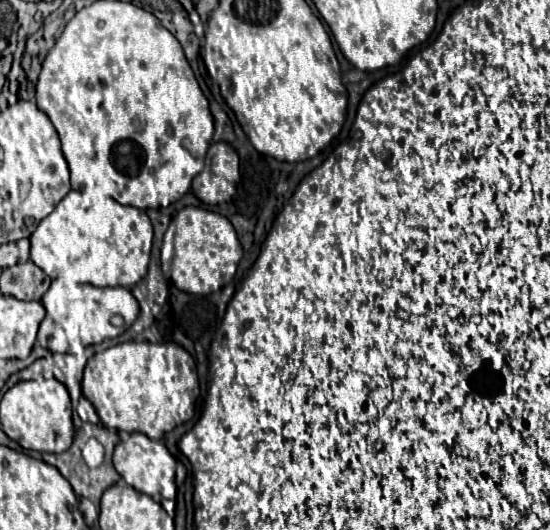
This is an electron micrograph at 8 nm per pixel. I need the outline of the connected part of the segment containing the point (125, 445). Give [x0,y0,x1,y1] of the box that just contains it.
[113,432,181,500]

